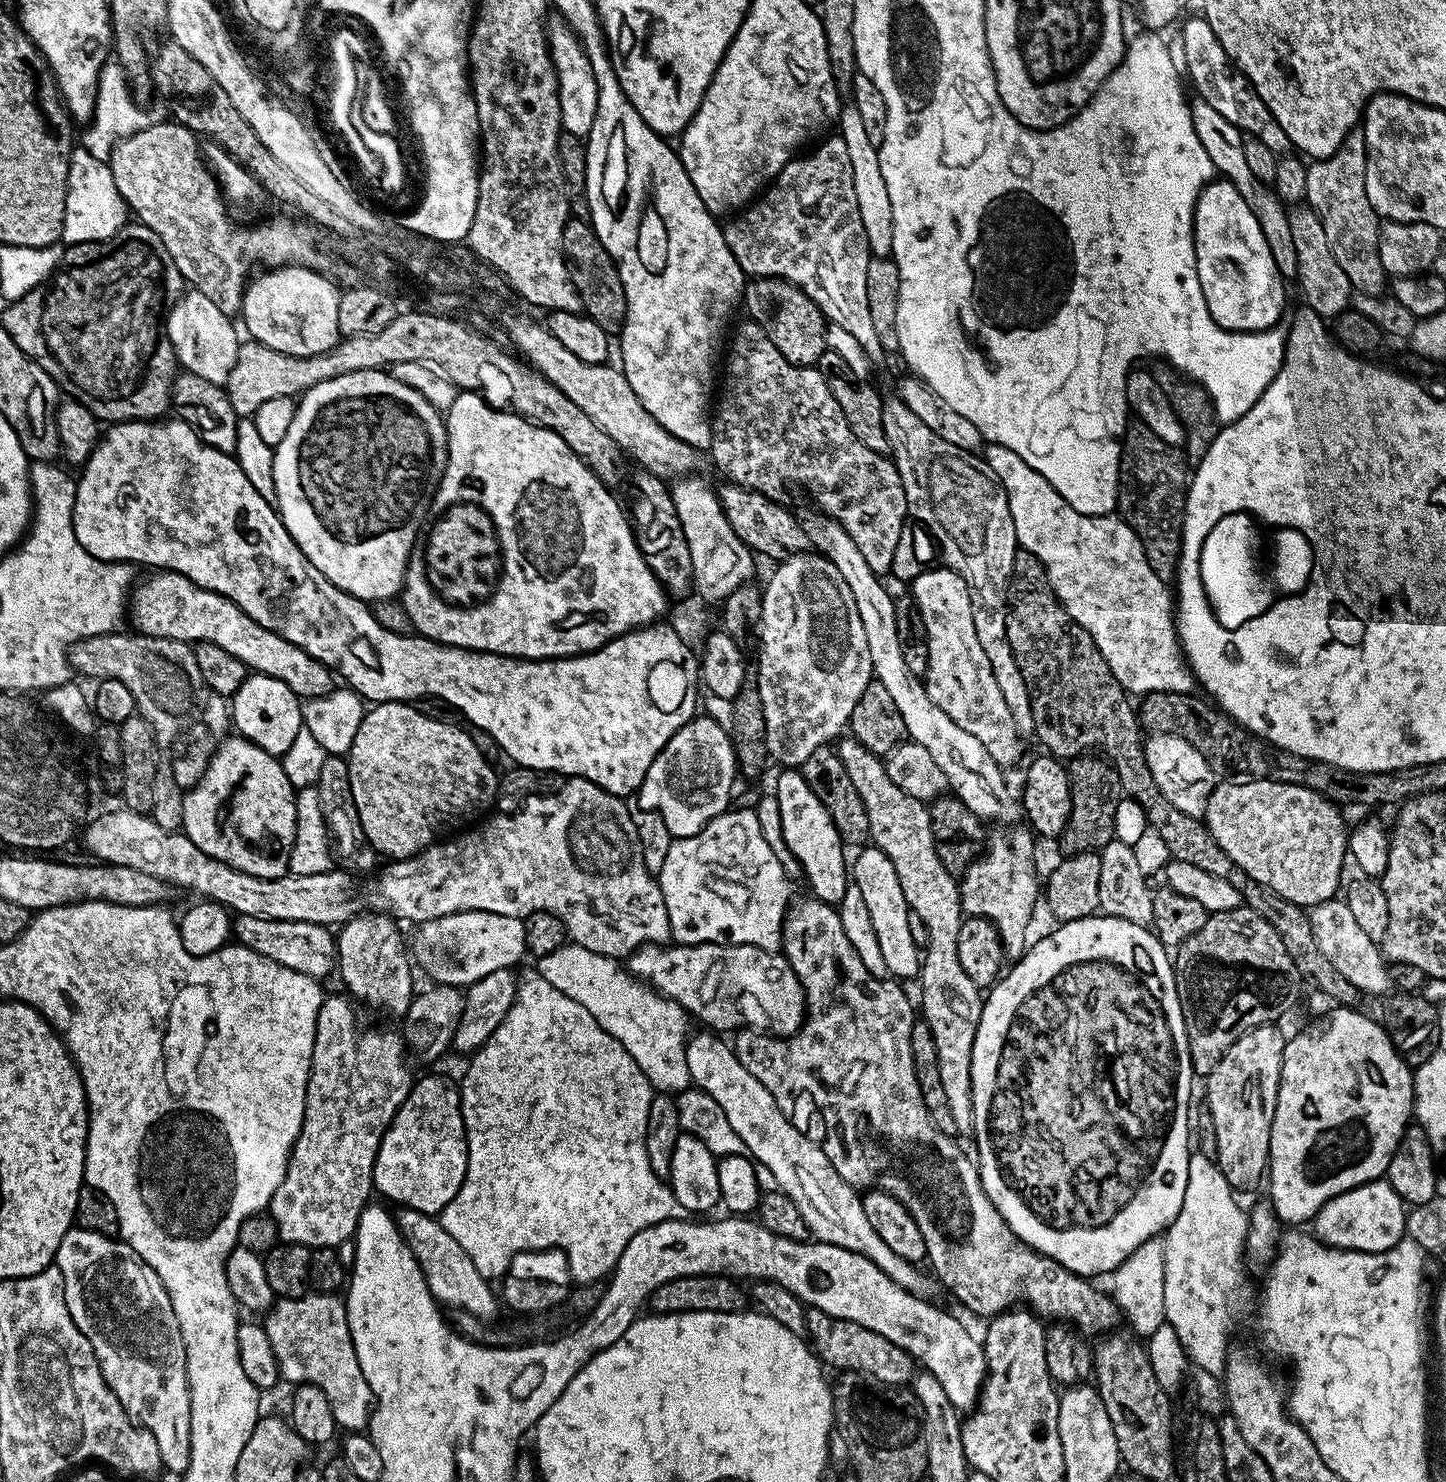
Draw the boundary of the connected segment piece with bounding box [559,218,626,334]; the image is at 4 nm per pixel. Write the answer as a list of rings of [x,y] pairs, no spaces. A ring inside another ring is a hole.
[[[576,218],[569,219],[564,225],[564,233],[560,239],[562,249],[572,269],[572,284],[580,296],[583,315],[593,320],[609,334],[619,334],[624,329],[626,318],[626,294],[616,269],[616,263],[610,254],[600,245],[600,240],[587,223]]]

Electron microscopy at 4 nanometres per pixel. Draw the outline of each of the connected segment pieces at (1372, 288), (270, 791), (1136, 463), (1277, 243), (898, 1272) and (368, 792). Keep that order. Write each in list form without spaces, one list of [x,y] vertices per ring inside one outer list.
[[[1353,130],[1349,132],[1348,139],[1341,144],[1334,155],[1309,163],[1306,174],[1307,203],[1322,217],[1328,241],[1332,244],[1332,252],[1357,293],[1376,292],[1383,286],[1384,278],[1386,279],[1386,269],[1382,263],[1381,253],[1379,251],[1376,253],[1376,239],[1378,241],[1381,239],[1382,224],[1370,206],[1370,198],[1366,198],[1364,175],[1367,157],[1368,151],[1364,148],[1363,131]]]
[[[239,734],[229,735],[211,755],[201,780],[183,795],[182,831],[194,846],[198,846],[198,850],[202,850],[202,854],[218,858],[234,870],[254,874],[258,878],[278,878],[288,872],[288,859],[296,833],[296,792],[277,757]]]
[[[1139,422],[1124,429],[1120,449],[1120,487],[1116,490],[1118,515],[1138,534],[1150,570],[1168,582],[1180,564],[1180,535],[1184,533],[1184,497],[1188,495],[1190,465],[1183,447],[1167,444]]]
[[[1193,99],[1190,107],[1194,134],[1198,134],[1198,142],[1202,142],[1202,150],[1206,150],[1206,154],[1210,154],[1210,162],[1216,167],[1217,173],[1223,179],[1229,180],[1238,190],[1238,194],[1242,194],[1242,198],[1246,198],[1246,206],[1250,206],[1250,210],[1254,210],[1254,218],[1258,218],[1258,226],[1262,226],[1266,246],[1270,246],[1270,254],[1274,254],[1274,262],[1278,266],[1295,265],[1294,237],[1290,234],[1290,222],[1288,221],[1289,209],[1265,181],[1260,180],[1250,171],[1244,149],[1245,133],[1230,122],[1226,122],[1226,118],[1222,118],[1222,114],[1218,114],[1218,110],[1214,110],[1214,106],[1210,106],[1205,100]]]
[[[693,1031],[684,1046],[689,1081],[722,1106],[722,1114],[726,1114],[730,1126],[734,1126],[734,1134],[738,1134],[749,1147],[751,1159],[770,1170],[777,1179],[779,1191],[788,1195],[794,1206],[798,1206],[809,1233],[821,1244],[842,1246],[870,1258],[882,1274],[898,1282],[898,1286],[910,1294],[921,1298],[934,1297],[937,1285],[933,1277],[927,1271],[919,1272],[921,1269],[908,1260],[898,1258],[898,1254],[894,1254],[894,1250],[890,1250],[890,1246],[874,1234],[874,1226],[870,1226],[866,1210],[862,1210],[861,1193],[840,1177],[813,1137],[811,1140],[804,1136],[808,1134],[788,1121],[778,1102],[774,1102],[774,1094],[770,1094],[770,1090],[766,1090],[766,1086],[762,1086],[762,1082],[758,1082],[746,1066],[742,1066],[735,1047],[711,1031],[700,1031],[704,1032]]]
[[[380,702],[365,711],[362,726],[358,726],[358,734],[354,734],[354,746],[350,746],[346,759],[350,770],[350,790],[354,790],[354,806],[358,806],[358,818],[362,818],[362,830],[366,830],[366,838],[372,843],[374,851],[381,857],[388,856],[384,858],[404,860],[407,856],[418,854],[422,849],[429,848],[430,845],[437,843],[438,838],[445,834],[483,817],[495,805],[498,791],[498,772],[492,769],[493,765],[480,753],[478,746],[474,746],[474,742],[469,738],[463,727],[461,729],[455,728],[454,725],[448,723],[447,719],[435,720],[426,714],[422,714],[419,707],[408,702]]]

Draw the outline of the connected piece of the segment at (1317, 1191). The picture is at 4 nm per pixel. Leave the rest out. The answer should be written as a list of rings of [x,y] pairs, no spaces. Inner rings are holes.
[[[1352,1006],[1333,1009],[1306,1025],[1297,1036],[1289,1035],[1284,1045],[1266,1173],[1270,1203],[1284,1226],[1315,1221],[1320,1207],[1338,1194],[1381,1179],[1414,1116],[1414,1072],[1400,1057],[1383,1023],[1375,1024]]]

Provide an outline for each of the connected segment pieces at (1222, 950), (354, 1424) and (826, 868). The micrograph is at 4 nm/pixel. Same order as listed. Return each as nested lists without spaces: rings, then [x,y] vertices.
[[[1247,906],[1211,913],[1206,926],[1202,926],[1202,930],[1198,930],[1198,934],[1194,934],[1184,944],[1180,945],[1174,956],[1174,971],[1176,973],[1178,998],[1182,1006],[1182,1018],[1186,1026],[1186,1038],[1190,1046],[1190,1062],[1192,1063],[1193,1073],[1200,1078],[1207,1078],[1210,1075],[1214,1066],[1218,1066],[1218,1062],[1226,1054],[1226,1050],[1230,1050],[1230,1046],[1234,1046],[1234,1042],[1238,1042],[1238,1038],[1242,1038],[1242,1034],[1246,1034],[1252,1028],[1257,1028],[1263,1024],[1279,1021],[1279,1016],[1286,1015],[1288,1007],[1295,1002],[1296,995],[1300,992],[1300,984],[1302,985],[1302,977],[1298,966],[1294,966],[1294,958],[1290,958],[1278,930],[1274,930],[1274,926],[1270,926],[1270,922],[1266,922],[1266,918],[1262,918],[1262,914],[1258,914],[1253,908]]]
[[[309,1294],[297,1300],[277,1299],[263,1317],[262,1323],[274,1346],[274,1358],[278,1358],[280,1375],[292,1386],[313,1384],[326,1394],[330,1401],[330,1410],[334,1413],[337,1429],[345,1433],[364,1432],[369,1427],[374,1407],[374,1397],[362,1366],[358,1366],[358,1354],[354,1354],[354,1342],[350,1338],[350,1322],[344,1300],[336,1294]]]
[[[784,770],[776,780],[774,795],[780,807],[780,829],[784,834],[784,845],[788,847],[788,856],[800,863],[808,884],[812,887],[811,895],[827,904],[839,905],[842,894],[846,894],[850,883],[850,864],[844,861],[846,845],[841,840],[826,806],[810,790],[804,776],[798,770]]]

